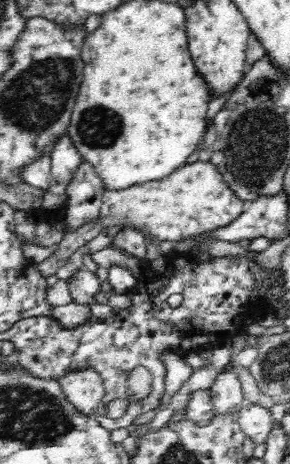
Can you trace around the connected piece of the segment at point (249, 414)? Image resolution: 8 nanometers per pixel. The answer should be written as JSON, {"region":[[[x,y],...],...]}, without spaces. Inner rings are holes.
{"region":[[[246,402],[239,409],[239,416],[240,428],[255,444],[266,441],[273,423],[267,408]]]}

